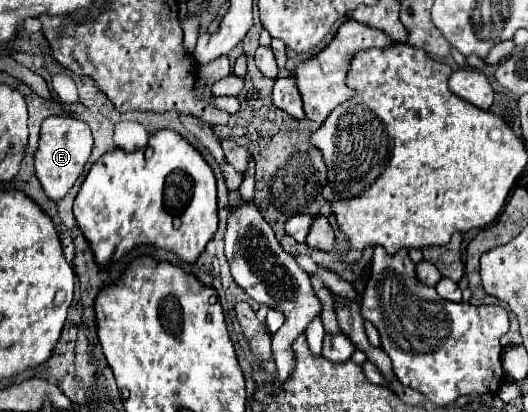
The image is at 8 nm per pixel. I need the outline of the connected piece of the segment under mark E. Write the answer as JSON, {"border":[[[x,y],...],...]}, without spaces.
{"border":[[[48,116],[42,122],[36,150],[36,176],[50,200],[62,200],[84,170],[92,152],[92,132],[86,122],[72,116]]]}

